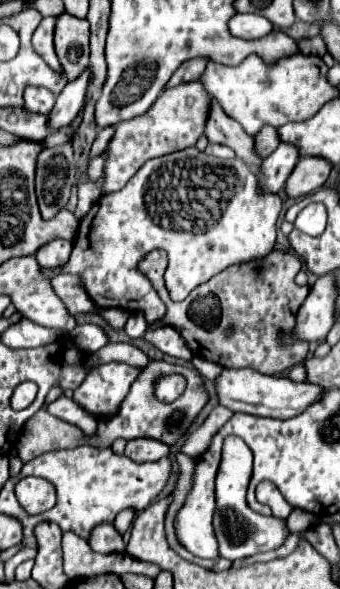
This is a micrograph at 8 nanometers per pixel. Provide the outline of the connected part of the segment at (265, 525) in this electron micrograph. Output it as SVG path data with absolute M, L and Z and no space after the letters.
M227 436L223 444L223 460L219 466L217 474L217 510L213 518L215 534L219 540L219 554L229 560L239 560L247 558L259 552L269 552L277 550L289 536L287 522L277 516L263 516L253 512L247 506L245 492L249 484L249 472L253 466L253 454L249 452L249 446L243 444L241 438L237 436Z

